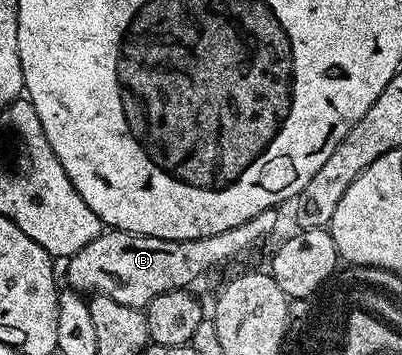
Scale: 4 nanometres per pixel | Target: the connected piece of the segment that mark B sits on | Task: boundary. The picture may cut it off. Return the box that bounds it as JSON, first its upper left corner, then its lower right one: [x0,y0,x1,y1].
[67,208,280,310]

